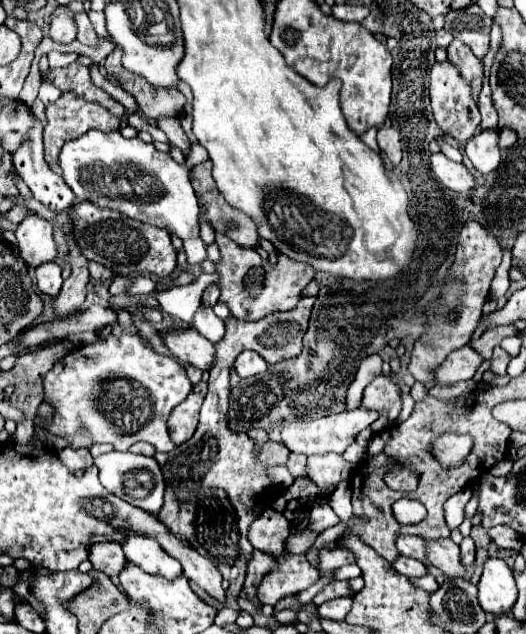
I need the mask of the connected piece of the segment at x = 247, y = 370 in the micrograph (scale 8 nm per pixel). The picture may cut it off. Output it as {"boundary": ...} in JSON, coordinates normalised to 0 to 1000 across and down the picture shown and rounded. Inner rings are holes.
{"boundary":[[[460,555],[445,574],[456,596],[475,596],[510,584],[510,574],[487,555]]]}

